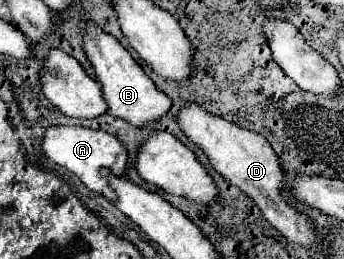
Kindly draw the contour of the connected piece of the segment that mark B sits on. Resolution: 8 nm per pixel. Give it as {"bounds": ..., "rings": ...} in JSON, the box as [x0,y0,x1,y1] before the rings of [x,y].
{"bounds":[84,27,172,127],"rings":[[[88,27],[88,33],[84,37],[84,51],[94,65],[96,79],[102,85],[102,93],[112,115],[124,119],[134,127],[148,127],[170,111],[172,101],[160,89],[156,89],[152,79],[112,35],[104,33],[100,27]]]}

